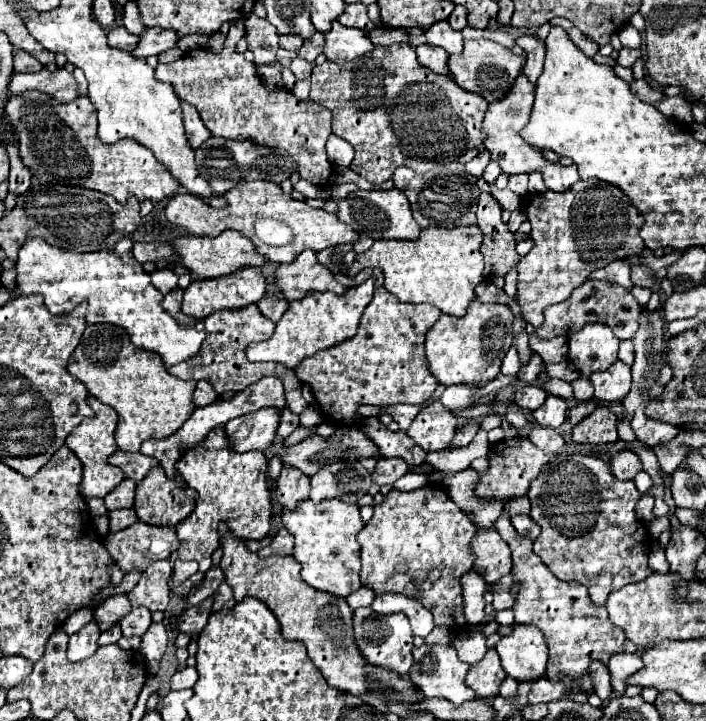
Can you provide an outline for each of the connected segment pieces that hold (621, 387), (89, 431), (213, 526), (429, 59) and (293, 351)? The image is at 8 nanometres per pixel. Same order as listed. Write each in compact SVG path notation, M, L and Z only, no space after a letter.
M617 360L607 372L595 372L589 380L595 386L595 398L617 402L627 396L631 388L631 368L625 362Z
M93 396L87 398L91 408L95 410L95 416L91 418L83 418L83 422L75 428L75 432L71 432L71 436L67 436L67 446L69 450L73 450L73 454L81 460L83 464L83 480L81 480L81 486L79 486L79 492L85 500L91 500L91 498L103 498L107 492L111 492L125 476L119 468L111 466L107 462L107 458L117 450L117 444L115 444L115 426L117 426L117 412L111 408L111 406L105 406L101 404L99 400L95 400Z
M225 426L221 428L213 428L195 448L187 448L181 452L181 458L177 460L177 470L181 472L181 476L185 478L185 482L197 490L197 504L195 510L177 524L177 536L179 536L179 550L175 550L171 554L171 560L181 558L181 560L197 560L199 562L199 570L187 578L185 582L181 582L179 586L173 586L173 592L179 596L187 596L189 590L193 586L197 586L205 572L211 568L211 554L219 548L219 534L217 534L217 524L221 520L225 520L231 528L231 532L235 536L239 536L241 540L261 540L267 536L269 528L271 528L271 494L269 494L269 486L267 486L267 458L263 452L245 452L245 454L235 454L233 448L229 446L229 438L225 432Z
M421 44L421 46L415 48L415 52L417 52L417 58L423 66L427 66L433 72L439 72L439 74L449 74L447 52L443 52L443 48L435 48L431 44Z
M375 276L367 278L363 284L355 288L349 288L343 294L307 292L307 296L289 304L287 312L277 322L277 328L269 340L251 344L247 348L247 358L251 362L269 360L269 362L281 362L287 368L295 368L303 358L315 354L317 350L325 350L353 338L365 306L373 298L373 292L375 292Z

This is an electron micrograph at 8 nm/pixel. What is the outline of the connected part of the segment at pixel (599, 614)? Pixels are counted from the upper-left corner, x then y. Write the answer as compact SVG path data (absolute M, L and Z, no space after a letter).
M507 510L501 512L499 520L495 520L495 530L509 544L513 556L513 574L515 582L519 582L519 596L513 604L515 622L517 624L533 624L545 634L545 642L549 648L547 660L547 678L563 680L567 692L571 690L571 680L575 678L583 692L593 692L593 684L585 678L591 660L601 660L607 664L609 656L615 652L623 652L625 632L611 624L605 606L595 606L589 600L587 588L579 582L563 582L555 578L545 564L535 556L533 542L525 536L519 536L511 526Z

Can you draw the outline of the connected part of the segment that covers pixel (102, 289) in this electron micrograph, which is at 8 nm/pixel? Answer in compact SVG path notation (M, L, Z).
M123 238L113 250L69 252L47 244L45 240L25 240L15 262L17 290L21 294L43 294L51 314L71 312L81 300L89 300L87 322L107 322L125 328L137 348L157 352L165 366L179 364L199 352L205 332L203 326L183 328L163 308L163 294L151 284L149 274L133 258L133 240Z

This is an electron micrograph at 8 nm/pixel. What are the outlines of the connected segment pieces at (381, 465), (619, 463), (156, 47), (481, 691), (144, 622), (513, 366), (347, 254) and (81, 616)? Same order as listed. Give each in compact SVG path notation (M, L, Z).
M381 458L377 460L377 468L371 474L373 482L383 484L395 484L401 476L405 476L409 470L409 464L403 458Z
M623 450L615 454L611 460L611 472L621 480L631 480L639 470L641 470L641 460L631 450Z
M147 28L141 34L139 46L133 50L135 56L147 58L147 56L157 56L169 48L175 48L179 42L179 34L177 32L167 32L163 28Z
M489 648L485 658L471 666L467 674L467 686L477 694L477 698L493 698L499 694L499 686L505 680L499 656L495 648Z
M135 608L119 620L119 626L123 628L125 638L143 636L151 626L151 612L147 608Z
M513 342L505 360L503 360L503 368L501 374L515 374L519 370L519 358L517 358L517 348Z
M337 244L335 248L325 248L325 250L317 252L319 264L327 266L333 274L347 274L355 256L357 254L353 250L353 244Z
M82 608L74 612L63 623L62 629L70 636L78 632L93 618L93 610L90 608Z

